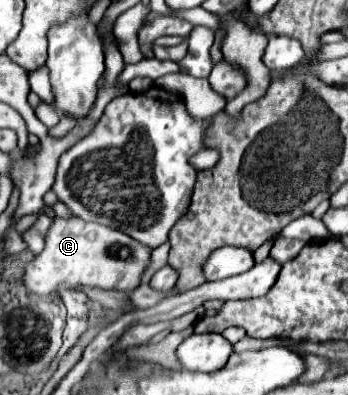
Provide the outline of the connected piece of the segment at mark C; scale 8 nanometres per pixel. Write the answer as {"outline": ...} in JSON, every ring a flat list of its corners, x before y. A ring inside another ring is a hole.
{"outline":[[75,214,69,218,55,216,47,232,43,252,25,266,23,284,37,296,49,296,59,292,63,286,69,290,79,286,103,290,135,290,139,286,143,268,149,264,149,254,151,248,139,244,119,230,79,220],[123,248,127,248,127,252,123,252]]}

